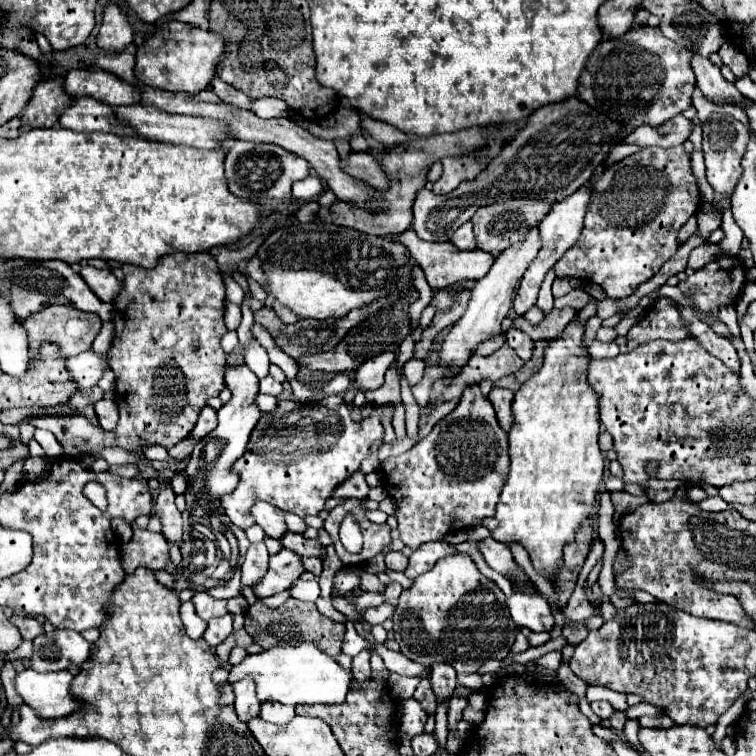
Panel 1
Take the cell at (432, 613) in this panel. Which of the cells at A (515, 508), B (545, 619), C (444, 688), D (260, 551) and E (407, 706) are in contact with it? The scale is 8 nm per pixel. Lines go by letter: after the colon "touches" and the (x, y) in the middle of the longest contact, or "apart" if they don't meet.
A: apart
B: touches (510, 614)
C: touches (448, 664)
D: apart
E: apart

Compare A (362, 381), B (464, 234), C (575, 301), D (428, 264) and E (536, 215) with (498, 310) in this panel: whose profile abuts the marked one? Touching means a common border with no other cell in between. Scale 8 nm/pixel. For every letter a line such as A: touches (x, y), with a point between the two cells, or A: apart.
A: apart
B: apart
C: apart
D: touches (486, 273)
E: touches (519, 240)

